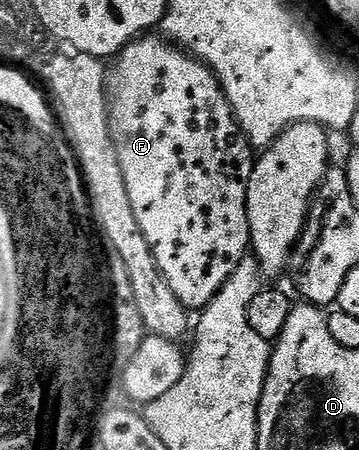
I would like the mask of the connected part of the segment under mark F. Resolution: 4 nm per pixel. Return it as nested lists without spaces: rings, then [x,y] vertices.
[[[145,35],[131,41],[128,46],[115,58],[114,64],[110,69],[110,80],[106,85],[108,94],[108,126],[112,129],[112,142],[116,145],[116,154],[118,155],[118,163],[122,167],[123,178],[126,179],[127,194],[130,195],[130,205],[134,207],[134,219],[138,219],[138,227],[142,231],[142,235],[146,235],[146,243],[150,243],[150,251],[154,255],[154,259],[158,263],[158,267],[162,271],[162,275],[166,279],[166,283],[170,283],[170,291],[174,291],[174,295],[178,295],[178,299],[184,304],[185,309],[189,311],[199,311],[205,309],[210,303],[210,299],[214,299],[214,295],[218,295],[218,291],[222,287],[222,283],[226,283],[226,279],[230,279],[230,275],[234,275],[238,263],[242,263],[245,257],[249,256],[250,246],[252,244],[252,236],[250,235],[250,223],[248,222],[248,184],[250,183],[250,175],[252,174],[252,166],[254,164],[254,150],[249,145],[248,140],[244,138],[244,132],[240,130],[240,125],[236,122],[236,115],[232,112],[230,103],[226,99],[224,89],[220,86],[220,80],[212,74],[211,69],[204,64],[203,61],[197,61],[195,57],[189,55],[185,50],[169,43],[163,36]]]

